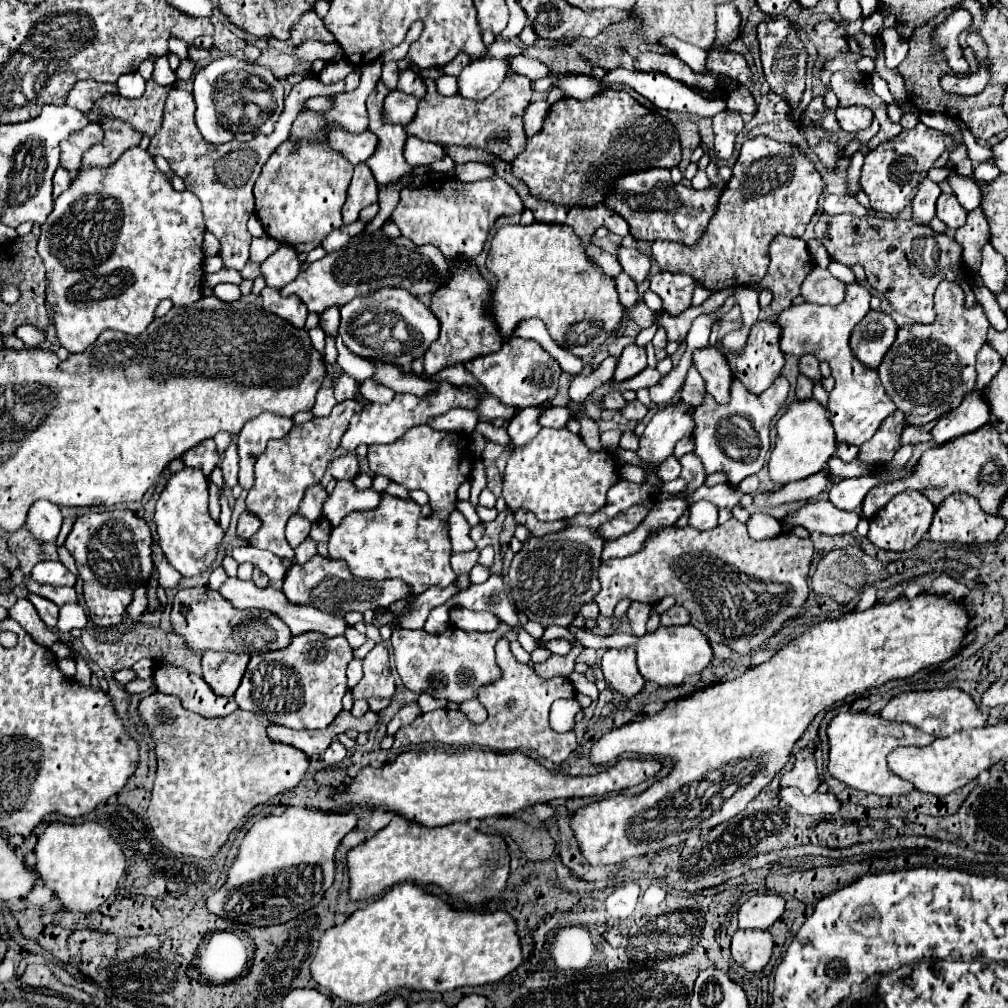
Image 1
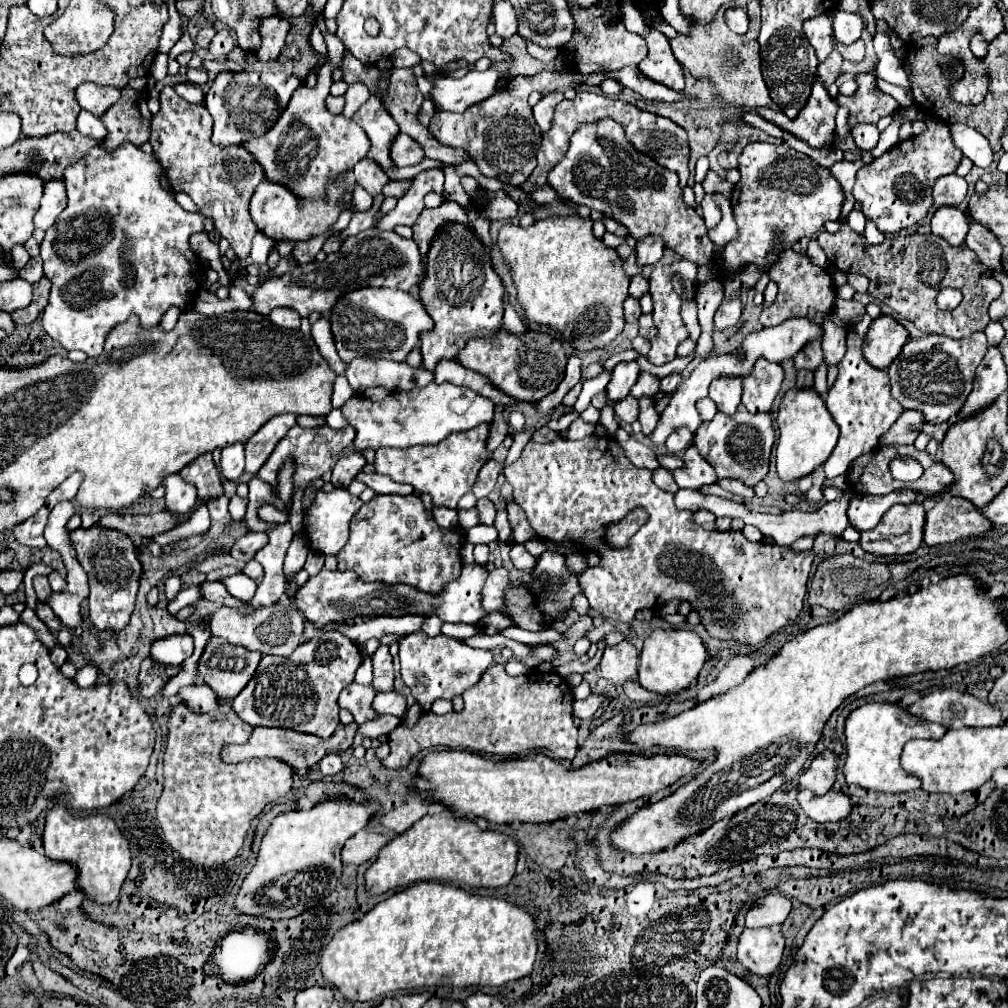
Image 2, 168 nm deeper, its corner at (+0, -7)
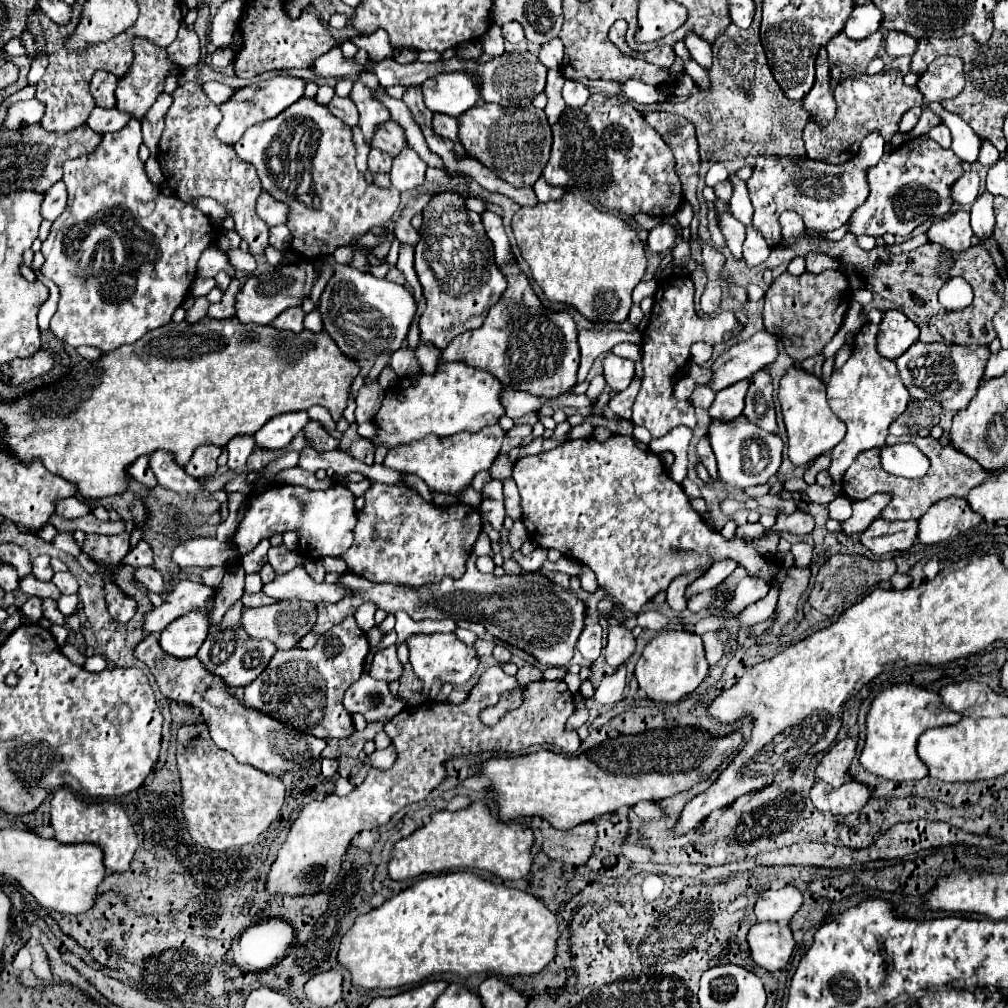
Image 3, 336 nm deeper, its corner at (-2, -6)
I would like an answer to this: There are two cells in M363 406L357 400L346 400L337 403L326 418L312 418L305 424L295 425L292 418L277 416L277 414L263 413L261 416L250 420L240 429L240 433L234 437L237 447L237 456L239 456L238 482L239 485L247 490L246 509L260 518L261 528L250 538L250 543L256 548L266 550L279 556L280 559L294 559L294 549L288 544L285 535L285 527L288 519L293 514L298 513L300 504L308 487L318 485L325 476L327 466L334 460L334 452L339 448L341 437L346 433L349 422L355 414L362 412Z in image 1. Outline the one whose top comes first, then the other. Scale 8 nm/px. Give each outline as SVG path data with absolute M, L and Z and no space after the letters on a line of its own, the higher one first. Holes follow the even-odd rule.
M355 399L337 403L330 416L312 418L305 424L295 425L284 438L268 442L266 450L254 465L253 485L245 499L246 509L261 520L261 528L250 538L252 546L270 551L280 559L294 559L294 549L285 535L288 519L298 513L308 487L321 483L350 420L362 409L363 406Z
M263 413L240 429L234 441L239 456L238 482L244 490L252 488L254 465L266 450L268 442L284 438L293 426L295 424L292 423L292 418Z

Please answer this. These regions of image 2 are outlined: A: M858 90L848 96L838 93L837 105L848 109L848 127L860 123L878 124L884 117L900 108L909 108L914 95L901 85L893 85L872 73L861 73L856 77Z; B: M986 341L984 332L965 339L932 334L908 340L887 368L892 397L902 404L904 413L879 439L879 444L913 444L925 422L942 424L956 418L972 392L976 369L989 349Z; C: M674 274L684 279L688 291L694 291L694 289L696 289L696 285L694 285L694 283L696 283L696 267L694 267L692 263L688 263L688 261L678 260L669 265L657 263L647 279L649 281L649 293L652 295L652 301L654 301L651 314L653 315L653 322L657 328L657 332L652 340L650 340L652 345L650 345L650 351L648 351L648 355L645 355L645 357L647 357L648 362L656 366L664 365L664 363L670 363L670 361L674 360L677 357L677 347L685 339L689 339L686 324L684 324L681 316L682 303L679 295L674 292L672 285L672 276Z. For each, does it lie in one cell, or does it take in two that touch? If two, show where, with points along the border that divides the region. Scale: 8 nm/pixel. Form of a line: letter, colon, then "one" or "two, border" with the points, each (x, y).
A: two, border (877, 77), (875, 84), (899, 106)
B: two, border (904, 410), (906, 408), (919, 410), (923, 414), (925, 421)
C: one

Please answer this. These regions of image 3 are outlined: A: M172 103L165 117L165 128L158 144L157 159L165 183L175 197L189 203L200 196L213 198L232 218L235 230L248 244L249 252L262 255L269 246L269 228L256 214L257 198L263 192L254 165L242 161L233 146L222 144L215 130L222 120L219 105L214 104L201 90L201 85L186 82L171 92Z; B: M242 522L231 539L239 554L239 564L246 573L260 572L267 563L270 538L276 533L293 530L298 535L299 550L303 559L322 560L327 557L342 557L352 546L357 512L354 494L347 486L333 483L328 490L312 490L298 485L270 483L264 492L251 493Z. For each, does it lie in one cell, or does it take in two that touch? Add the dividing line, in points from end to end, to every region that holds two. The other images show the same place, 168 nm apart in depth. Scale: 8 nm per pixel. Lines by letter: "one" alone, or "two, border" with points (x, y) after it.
A: one
B: two, border (269, 539), (264, 537), (248, 552), (239, 557)

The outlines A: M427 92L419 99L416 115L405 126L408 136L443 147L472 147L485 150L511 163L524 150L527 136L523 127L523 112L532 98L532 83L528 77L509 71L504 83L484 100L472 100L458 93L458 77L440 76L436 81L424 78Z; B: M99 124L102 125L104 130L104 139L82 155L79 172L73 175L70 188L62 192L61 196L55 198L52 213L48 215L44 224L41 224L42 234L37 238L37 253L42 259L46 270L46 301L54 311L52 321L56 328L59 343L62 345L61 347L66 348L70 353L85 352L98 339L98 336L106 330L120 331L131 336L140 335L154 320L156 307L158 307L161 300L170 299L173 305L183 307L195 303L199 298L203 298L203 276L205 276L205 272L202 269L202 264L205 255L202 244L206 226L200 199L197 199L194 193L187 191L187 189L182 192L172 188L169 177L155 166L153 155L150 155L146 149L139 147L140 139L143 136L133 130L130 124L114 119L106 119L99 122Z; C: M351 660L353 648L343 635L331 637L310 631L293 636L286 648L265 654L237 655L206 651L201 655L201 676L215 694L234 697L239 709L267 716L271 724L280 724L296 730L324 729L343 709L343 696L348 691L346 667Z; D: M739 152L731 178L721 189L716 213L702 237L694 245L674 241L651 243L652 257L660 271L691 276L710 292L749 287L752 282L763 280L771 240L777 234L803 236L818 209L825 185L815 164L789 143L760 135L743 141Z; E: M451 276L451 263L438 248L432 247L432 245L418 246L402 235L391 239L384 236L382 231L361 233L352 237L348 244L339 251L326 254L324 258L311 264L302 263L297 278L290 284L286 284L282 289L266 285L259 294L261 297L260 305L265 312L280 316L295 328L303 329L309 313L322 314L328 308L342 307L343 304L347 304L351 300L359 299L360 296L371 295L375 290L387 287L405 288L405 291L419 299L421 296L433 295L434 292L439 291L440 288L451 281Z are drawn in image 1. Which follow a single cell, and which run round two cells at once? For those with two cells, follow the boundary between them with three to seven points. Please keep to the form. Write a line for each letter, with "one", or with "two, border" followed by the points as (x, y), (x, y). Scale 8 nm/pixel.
A: two, border (436, 81), (435, 87), (443, 95), (457, 93)
B: two, border (138, 146), (128, 147), (107, 167), (89, 167), (79, 171)
C: two, border (251, 655), (243, 676), (233, 696)
D: one
E: two, border (281, 289), (281, 293), (284, 296), (294, 294), (303, 303), (308, 313)

